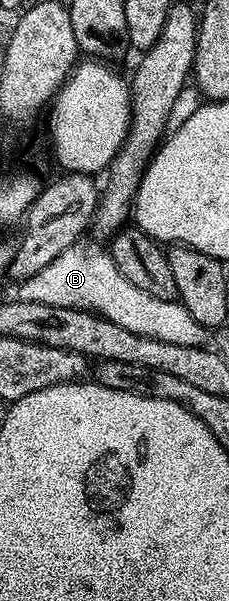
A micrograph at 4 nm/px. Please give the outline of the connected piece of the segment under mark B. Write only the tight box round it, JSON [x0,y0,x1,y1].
[16,237,207,347]

